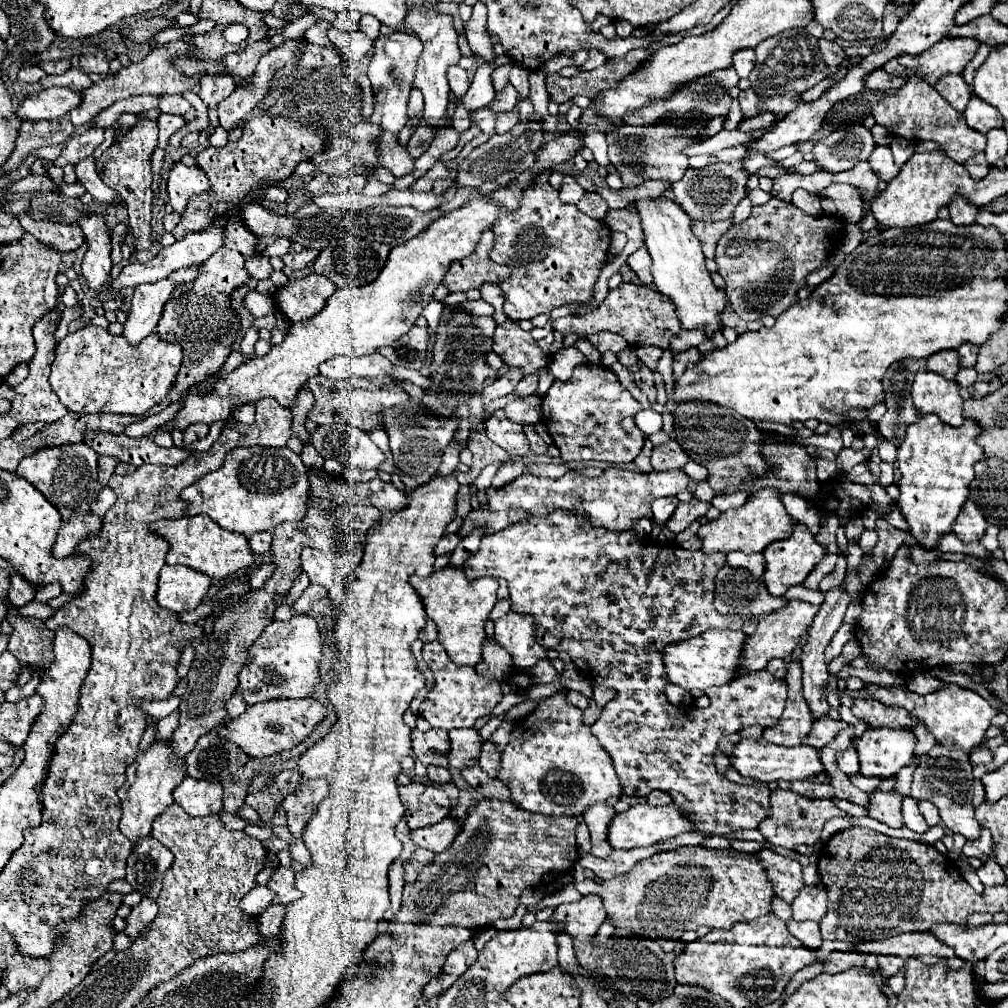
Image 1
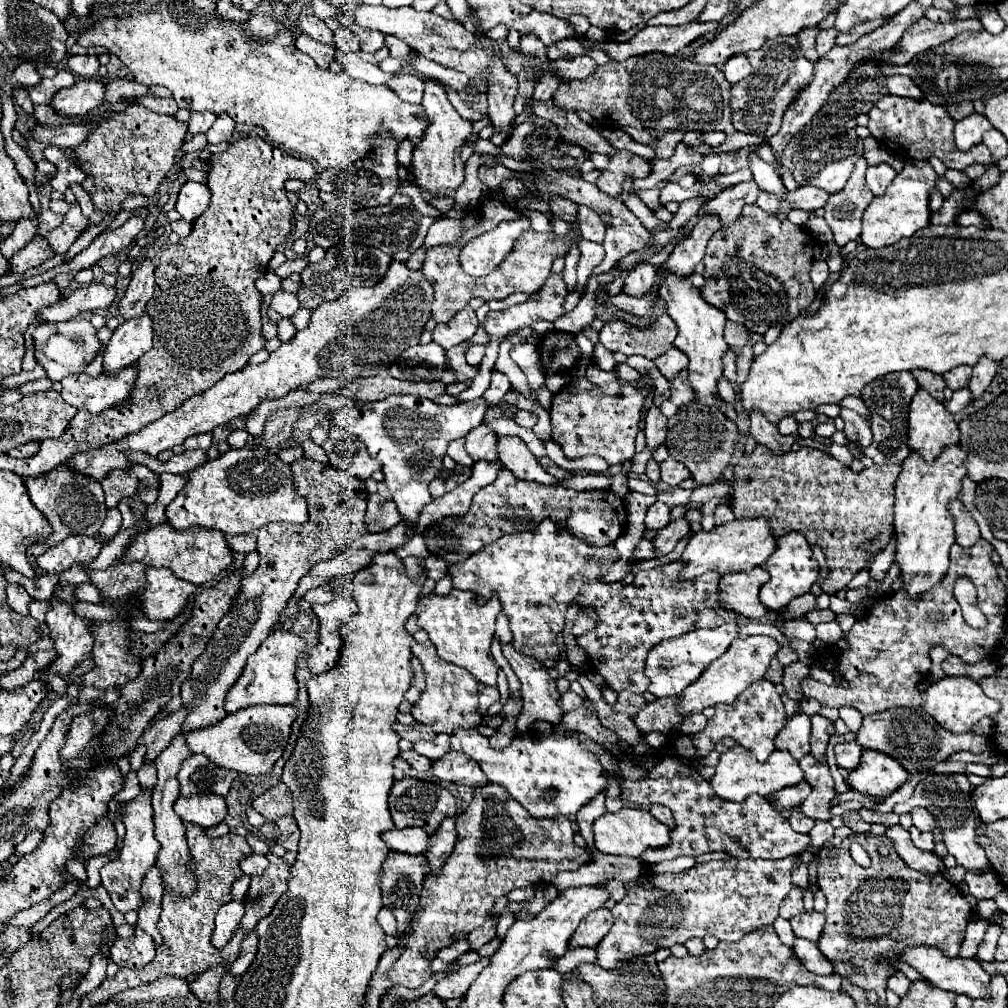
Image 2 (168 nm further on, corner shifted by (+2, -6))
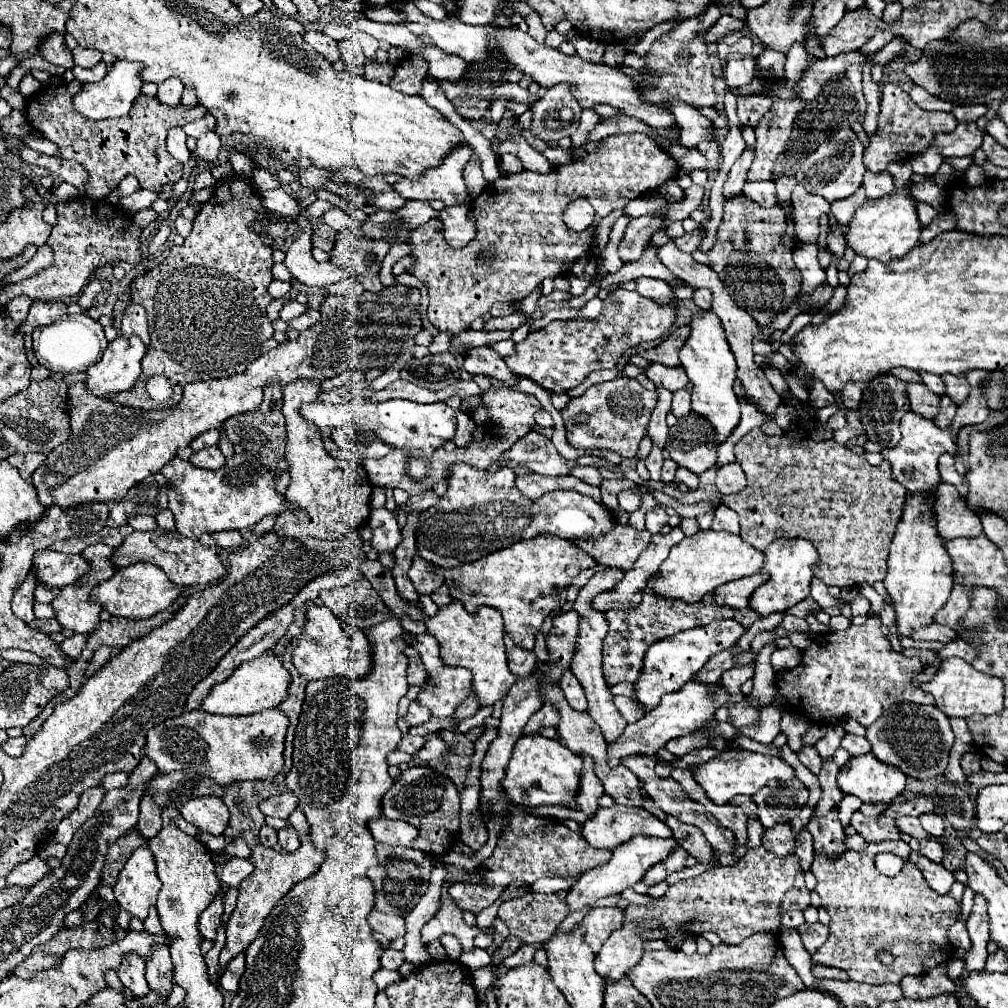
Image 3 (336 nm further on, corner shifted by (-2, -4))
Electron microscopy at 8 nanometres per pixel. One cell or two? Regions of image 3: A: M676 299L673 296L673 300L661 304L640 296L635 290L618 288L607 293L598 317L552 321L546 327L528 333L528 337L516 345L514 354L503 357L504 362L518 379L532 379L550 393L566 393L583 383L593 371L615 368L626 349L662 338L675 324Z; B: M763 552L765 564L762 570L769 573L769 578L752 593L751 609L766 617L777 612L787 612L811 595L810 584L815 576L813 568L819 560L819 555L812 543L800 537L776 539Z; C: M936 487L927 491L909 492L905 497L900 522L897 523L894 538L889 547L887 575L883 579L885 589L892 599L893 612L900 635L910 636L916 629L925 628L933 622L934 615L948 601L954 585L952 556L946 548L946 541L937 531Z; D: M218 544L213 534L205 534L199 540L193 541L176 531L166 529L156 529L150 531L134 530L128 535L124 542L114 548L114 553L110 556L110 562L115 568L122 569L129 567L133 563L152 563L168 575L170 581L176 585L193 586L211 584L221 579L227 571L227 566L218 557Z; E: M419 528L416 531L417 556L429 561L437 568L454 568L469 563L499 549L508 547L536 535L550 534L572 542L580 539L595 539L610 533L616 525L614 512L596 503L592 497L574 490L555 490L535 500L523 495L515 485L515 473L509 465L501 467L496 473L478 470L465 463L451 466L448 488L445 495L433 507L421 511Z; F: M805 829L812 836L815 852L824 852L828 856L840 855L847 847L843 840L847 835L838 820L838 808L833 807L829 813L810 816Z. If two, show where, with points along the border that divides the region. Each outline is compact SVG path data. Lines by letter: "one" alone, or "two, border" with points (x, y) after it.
A: one
B: one
C: one
D: one
E: one
F: one

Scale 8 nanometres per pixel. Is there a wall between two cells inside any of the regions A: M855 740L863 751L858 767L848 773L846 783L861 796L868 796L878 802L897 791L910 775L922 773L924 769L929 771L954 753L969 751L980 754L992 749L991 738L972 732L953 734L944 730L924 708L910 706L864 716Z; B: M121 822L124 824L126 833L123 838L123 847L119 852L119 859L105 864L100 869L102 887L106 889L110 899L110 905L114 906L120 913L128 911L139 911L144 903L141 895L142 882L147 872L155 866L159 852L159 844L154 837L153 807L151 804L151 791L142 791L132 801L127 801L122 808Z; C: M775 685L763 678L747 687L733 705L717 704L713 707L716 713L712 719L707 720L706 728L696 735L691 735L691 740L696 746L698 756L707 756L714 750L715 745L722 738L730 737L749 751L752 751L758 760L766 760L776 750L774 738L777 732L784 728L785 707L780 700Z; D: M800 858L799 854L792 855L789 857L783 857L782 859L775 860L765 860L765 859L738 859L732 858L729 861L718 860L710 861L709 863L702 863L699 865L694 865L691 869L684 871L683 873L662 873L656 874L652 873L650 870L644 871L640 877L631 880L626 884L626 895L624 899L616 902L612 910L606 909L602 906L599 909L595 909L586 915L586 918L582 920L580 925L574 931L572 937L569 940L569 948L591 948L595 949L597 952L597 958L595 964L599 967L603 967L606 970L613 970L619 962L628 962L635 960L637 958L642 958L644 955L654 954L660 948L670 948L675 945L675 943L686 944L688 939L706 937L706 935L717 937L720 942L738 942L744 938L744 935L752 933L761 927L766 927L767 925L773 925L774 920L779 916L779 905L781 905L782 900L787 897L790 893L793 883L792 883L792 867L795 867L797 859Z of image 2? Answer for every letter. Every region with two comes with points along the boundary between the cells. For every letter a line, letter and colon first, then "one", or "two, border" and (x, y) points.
A: two, border (863, 750), (879, 750), (891, 756), (909, 775)
B: one
C: one
D: two, border (611, 910), (613, 922), (596, 948)

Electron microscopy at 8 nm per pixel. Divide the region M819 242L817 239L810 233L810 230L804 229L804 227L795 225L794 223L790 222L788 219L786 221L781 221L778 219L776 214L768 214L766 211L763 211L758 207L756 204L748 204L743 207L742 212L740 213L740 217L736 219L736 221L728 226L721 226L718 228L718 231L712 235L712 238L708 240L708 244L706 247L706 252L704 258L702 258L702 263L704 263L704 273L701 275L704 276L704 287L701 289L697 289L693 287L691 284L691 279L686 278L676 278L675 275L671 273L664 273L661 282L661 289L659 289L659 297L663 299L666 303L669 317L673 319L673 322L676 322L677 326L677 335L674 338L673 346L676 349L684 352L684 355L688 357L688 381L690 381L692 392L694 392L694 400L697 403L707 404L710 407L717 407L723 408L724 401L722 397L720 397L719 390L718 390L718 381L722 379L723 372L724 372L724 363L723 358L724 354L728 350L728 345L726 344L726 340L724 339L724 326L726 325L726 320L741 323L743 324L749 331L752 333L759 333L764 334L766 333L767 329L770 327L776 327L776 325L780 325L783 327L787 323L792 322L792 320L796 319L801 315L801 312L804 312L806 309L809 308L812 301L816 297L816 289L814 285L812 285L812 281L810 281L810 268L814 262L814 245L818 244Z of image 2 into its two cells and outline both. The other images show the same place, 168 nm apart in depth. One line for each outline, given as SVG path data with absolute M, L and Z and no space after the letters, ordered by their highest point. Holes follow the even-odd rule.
M756 204L743 207L740 217L728 226L721 226L708 240L704 263L704 287L699 289L702 299L723 311L727 320L743 324L752 333L764 334L770 327L783 327L809 308L816 297L810 281L810 268L814 262L814 245L817 239L810 230L795 225L788 219L781 221L776 214L768 214Z
M664 273L659 289L659 297L666 303L669 317L676 322L677 335L673 346L684 352L688 357L688 381L690 381L694 400L697 403L707 404L710 407L723 408L724 401L720 397L718 381L724 372L723 358L728 350L724 339L726 315L716 307L709 305L700 295L699 289L693 287L691 279L676 278L671 273Z

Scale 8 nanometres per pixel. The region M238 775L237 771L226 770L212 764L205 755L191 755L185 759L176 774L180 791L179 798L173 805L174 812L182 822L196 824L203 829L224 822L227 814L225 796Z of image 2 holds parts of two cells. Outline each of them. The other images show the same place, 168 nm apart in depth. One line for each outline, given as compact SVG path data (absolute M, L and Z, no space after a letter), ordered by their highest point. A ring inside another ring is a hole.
M191 755L185 759L176 774L180 784L179 796L191 797L201 794L226 796L238 775L237 771L226 770L212 764L205 755Z
M216 794L179 796L173 808L182 822L196 824L203 829L224 822L227 814L225 796Z

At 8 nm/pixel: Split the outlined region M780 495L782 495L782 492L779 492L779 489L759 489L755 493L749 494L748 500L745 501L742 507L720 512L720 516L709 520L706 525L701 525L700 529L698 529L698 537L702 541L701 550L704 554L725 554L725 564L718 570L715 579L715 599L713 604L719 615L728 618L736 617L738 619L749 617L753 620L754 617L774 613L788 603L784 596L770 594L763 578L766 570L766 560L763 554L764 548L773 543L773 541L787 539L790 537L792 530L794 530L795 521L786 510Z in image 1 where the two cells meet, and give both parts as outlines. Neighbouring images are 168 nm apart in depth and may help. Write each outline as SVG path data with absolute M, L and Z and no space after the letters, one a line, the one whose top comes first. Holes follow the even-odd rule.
M775 488L759 489L749 494L748 500L742 507L720 512L716 519L709 520L706 525L698 529L701 539L701 550L704 554L742 552L752 554L763 552L764 548L773 541L787 539L794 530L795 521L786 510L782 499L782 492Z
M731 552L725 554L725 564L718 570L715 579L715 599L713 601L719 615L725 617L760 617L782 609L788 603L784 596L770 594L764 583L763 575L766 570L766 560L763 552L745 554Z

